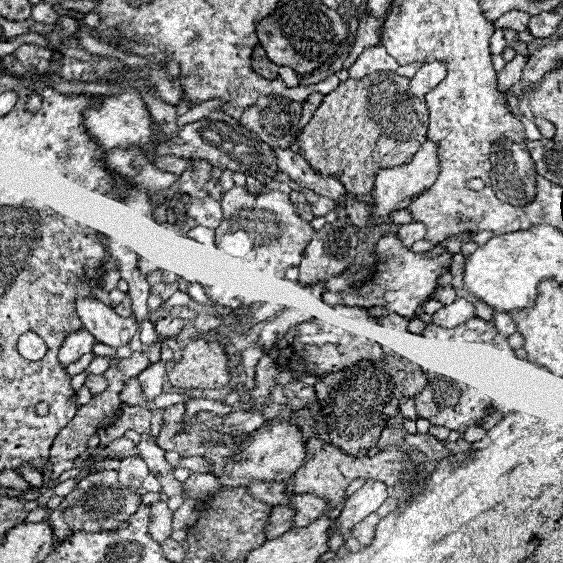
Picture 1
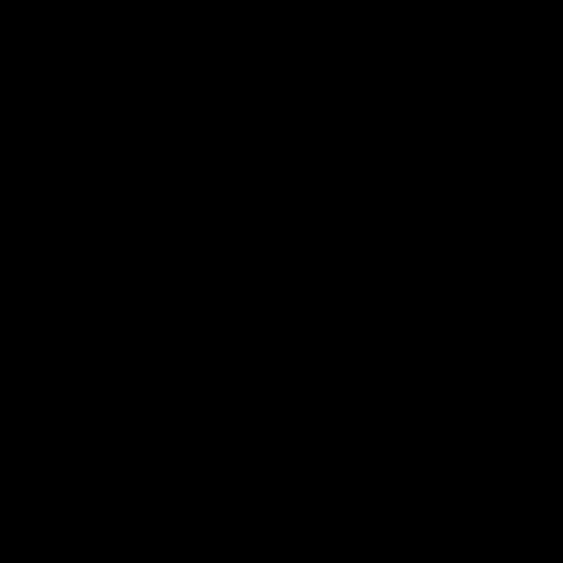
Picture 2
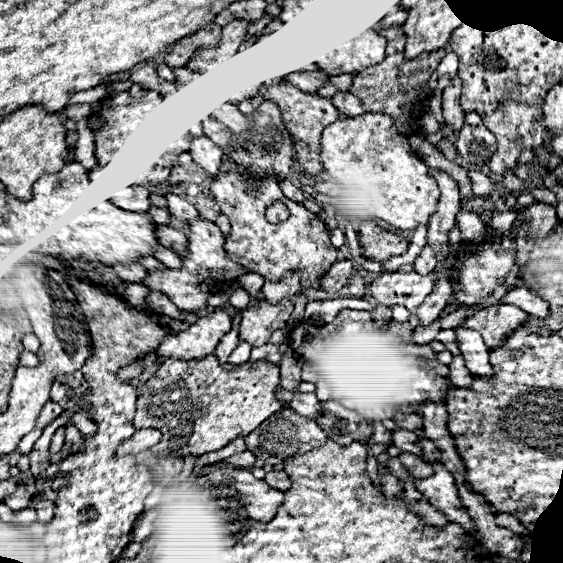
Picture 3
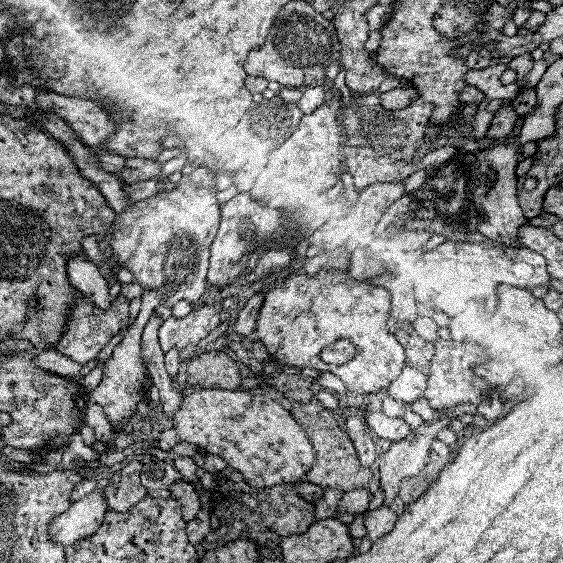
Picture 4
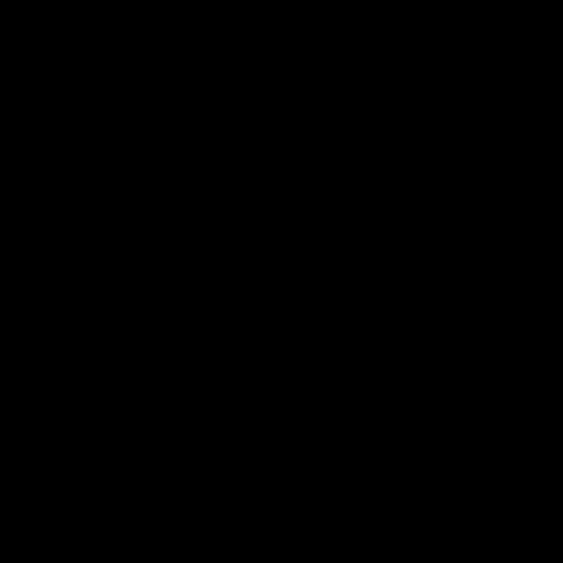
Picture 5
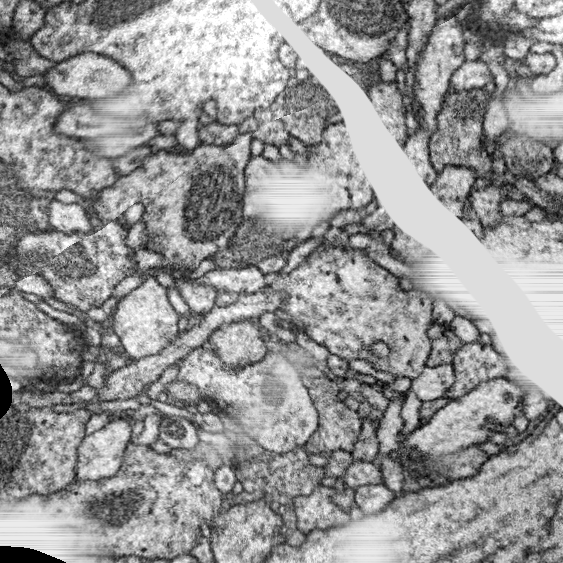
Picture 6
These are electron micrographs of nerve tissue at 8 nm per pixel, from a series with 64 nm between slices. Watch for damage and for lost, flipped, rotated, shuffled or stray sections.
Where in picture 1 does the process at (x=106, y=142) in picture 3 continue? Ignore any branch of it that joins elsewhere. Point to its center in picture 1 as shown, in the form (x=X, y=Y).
(x=457, y=394)

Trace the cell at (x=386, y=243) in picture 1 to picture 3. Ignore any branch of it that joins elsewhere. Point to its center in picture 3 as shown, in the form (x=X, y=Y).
(x=209, y=267)

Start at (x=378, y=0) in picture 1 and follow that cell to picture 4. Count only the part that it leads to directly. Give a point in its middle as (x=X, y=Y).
(x=379, y=15)

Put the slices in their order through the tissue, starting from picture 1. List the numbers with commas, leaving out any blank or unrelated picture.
1, 3, 4, 6

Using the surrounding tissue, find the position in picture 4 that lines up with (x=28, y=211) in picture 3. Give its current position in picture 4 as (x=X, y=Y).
(x=497, y=279)

